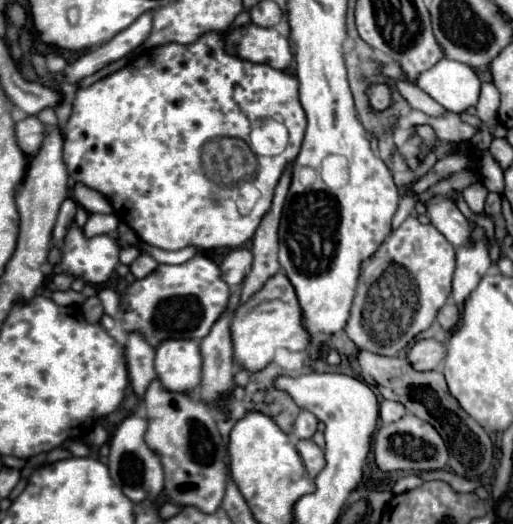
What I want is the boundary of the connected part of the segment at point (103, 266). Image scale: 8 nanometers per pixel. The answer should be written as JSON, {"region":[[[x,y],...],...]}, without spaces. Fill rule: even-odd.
{"region":[[[73,224],[65,236],[63,258],[53,268],[55,274],[65,272],[81,276],[89,284],[107,282],[113,268],[119,264],[119,246],[113,236],[93,236],[87,240]]]}

